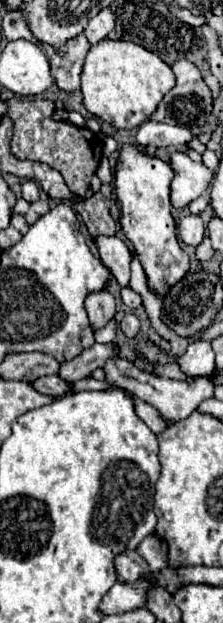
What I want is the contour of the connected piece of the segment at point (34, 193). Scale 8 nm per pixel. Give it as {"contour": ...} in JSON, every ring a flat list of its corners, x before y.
{"contour":[[33,180,23,182,23,198,27,202,37,202,39,200,39,186]]}

